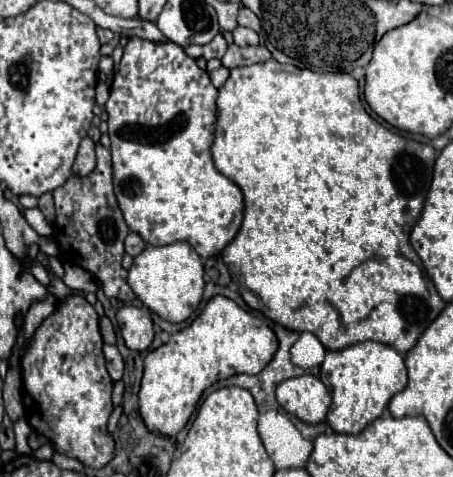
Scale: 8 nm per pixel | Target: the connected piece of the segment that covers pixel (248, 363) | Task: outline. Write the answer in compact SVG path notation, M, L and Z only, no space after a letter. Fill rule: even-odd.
M222 295L212 297L204 307L204 311L186 329L174 333L168 343L160 345L158 349L146 355L144 377L138 391L140 415L146 423L146 429L150 433L158 433L164 437L176 437L188 423L190 415L194 413L204 389L214 385L220 375L232 377L236 373L260 373L260 369L264 369L264 365L268 365L268 361L272 359L272 353L276 353L276 335L262 319L240 309L228 297Z

